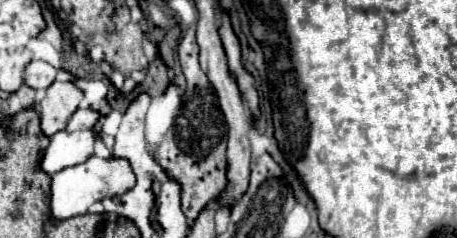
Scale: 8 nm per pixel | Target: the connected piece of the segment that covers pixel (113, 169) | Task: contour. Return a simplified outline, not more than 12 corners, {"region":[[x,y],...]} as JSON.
{"region":[[100,159],[52,175],[52,215],[92,203],[136,185],[128,159]]}

